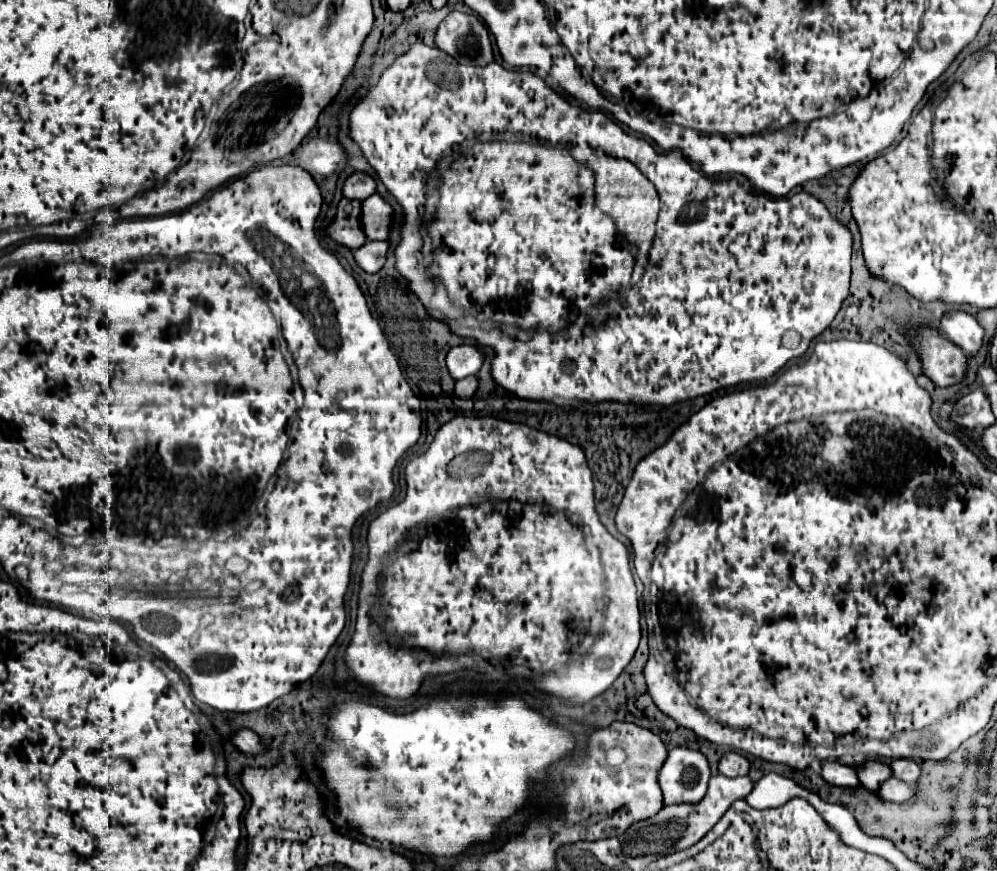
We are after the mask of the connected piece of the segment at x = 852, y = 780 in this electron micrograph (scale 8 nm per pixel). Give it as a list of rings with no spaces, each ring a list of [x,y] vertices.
[[[824,760],[820,774],[822,774],[822,778],[824,778],[826,782],[836,784],[836,786],[858,786],[854,768],[844,766],[844,764],[840,764],[840,762]]]

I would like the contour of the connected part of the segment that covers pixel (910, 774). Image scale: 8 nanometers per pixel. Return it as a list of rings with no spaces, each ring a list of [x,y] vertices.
[[[906,758],[892,760],[892,762],[890,762],[890,770],[892,770],[892,776],[894,776],[894,778],[904,780],[906,784],[914,782],[914,780],[920,776],[920,766],[918,766],[914,760],[906,760]]]

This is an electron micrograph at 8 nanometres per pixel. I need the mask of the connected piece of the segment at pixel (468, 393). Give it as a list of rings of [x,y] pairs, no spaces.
[[[468,376],[464,380],[456,380],[454,384],[454,396],[456,398],[472,398],[472,384],[476,384],[476,376]]]

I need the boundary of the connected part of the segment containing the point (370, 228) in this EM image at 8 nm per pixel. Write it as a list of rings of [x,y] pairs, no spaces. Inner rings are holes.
[[[372,194],[362,202],[360,222],[368,240],[386,240],[390,218],[392,218],[392,208],[378,194]]]

